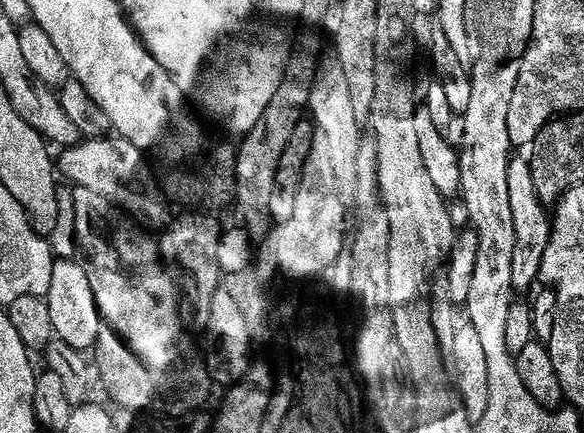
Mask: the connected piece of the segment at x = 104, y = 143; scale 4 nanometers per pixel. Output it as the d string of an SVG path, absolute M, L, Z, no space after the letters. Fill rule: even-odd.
M118 137L90 138L64 148L57 157L58 174L76 188L89 190L107 199L110 206L119 207L131 215L141 226L160 230L168 226L170 204L155 180L147 175L144 152L133 143Z

